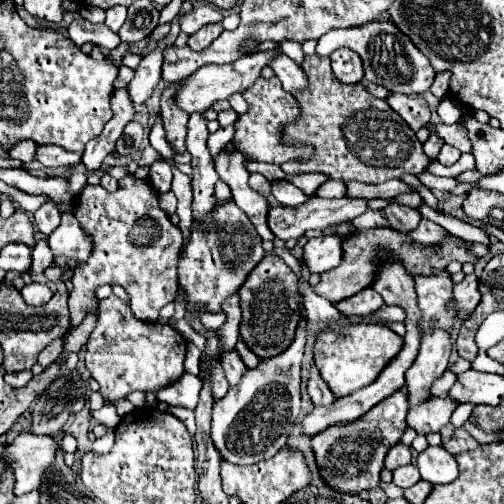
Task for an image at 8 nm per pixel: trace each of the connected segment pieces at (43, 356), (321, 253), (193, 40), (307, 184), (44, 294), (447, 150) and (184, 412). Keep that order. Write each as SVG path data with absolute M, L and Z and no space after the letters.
M61 337L61 339L57 339L57 341L53 341L49 347L45 347L41 353L39 353L39 365L43 365L43 367L49 367L59 355L61 355L61 351L63 351L63 345L65 345L65 339Z
M317 237L309 239L303 247L303 263L309 273L325 273L335 269L341 263L341 237Z
M211 23L211 25L205 25L201 27L201 31L197 31L195 35L189 37L189 47L193 51L203 51L205 47L209 47L219 35L223 33L223 25L221 23Z
M305 173L305 175L293 175L289 177L289 181L299 187L303 193L313 195L313 191L317 191L319 185L323 185L329 177L325 173Z
M27 283L23 289L21 289L21 295L23 295L23 299L25 299L25 303L29 303L29 305L45 305L51 297L53 297L53 293L51 293L51 289L45 285L45 283Z
M443 147L439 153L439 163L441 165L453 165L459 157L461 157L461 151L457 151L455 147Z
M170 405L168 407L167 412L176 416L178 419L182 420L183 423L185 423L191 436L194 437L197 427L195 423L195 415L192 410L181 407L174 407Z

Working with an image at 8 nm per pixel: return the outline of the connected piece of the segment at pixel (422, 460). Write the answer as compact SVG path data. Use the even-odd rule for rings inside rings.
M427 447L417 457L421 479L433 483L433 485L445 485L453 483L459 475L457 461L451 453L447 453L443 447Z

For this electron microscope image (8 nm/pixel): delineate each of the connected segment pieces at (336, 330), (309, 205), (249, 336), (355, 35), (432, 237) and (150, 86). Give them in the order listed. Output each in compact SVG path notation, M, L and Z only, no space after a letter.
M349 323L347 327L325 327L315 339L313 353L315 353L315 365L319 367L321 377L325 379L333 395L343 397L373 383L377 375L385 369L385 365L401 351L401 347L403 347L403 337L393 333L385 323Z
M311 197L309 201L305 201L303 205L297 205L297 207L271 207L269 209L269 229L275 233L277 239L299 239L303 237L305 231L309 229L323 229L327 225L333 225L333 223L341 223L341 221L351 221L355 219L357 215L365 213L367 211L367 199L321 199L321 197Z
M265 255L261 263L247 275L245 283L239 289L239 297L241 297L241 313L243 313L239 333L243 343L259 359L269 359L283 353L293 343L295 329L303 319L303 313L299 309L301 299L297 291L295 273L285 265L281 257Z
M373 21L361 27L333 29L317 41L317 55L329 57L339 47L349 47L359 53L365 67L365 79L383 85L387 91L421 95L433 85L435 73L433 67L429 67L429 59L425 59L425 55L413 43L409 43L409 37L401 35L401 31L397 31L397 27L393 27L389 21Z
M423 219L419 223L419 227L415 231L411 231L409 235L413 235L413 239L417 239L419 243L439 243L441 241L441 231L443 231L443 227L435 225L429 219Z
M157 45L153 51L143 55L139 67L135 69L135 77L127 85L127 93L135 105L143 105L151 97L153 89L157 87L161 79L161 51L163 49L165 45Z

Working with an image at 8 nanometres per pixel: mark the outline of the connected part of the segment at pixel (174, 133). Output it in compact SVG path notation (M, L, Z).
M179 83L171 85L169 89L163 91L161 97L161 117L163 117L163 127L165 127L165 139L173 147L175 153L185 153L185 137L187 137L187 115L185 111L177 111L173 107L173 91L177 91Z

